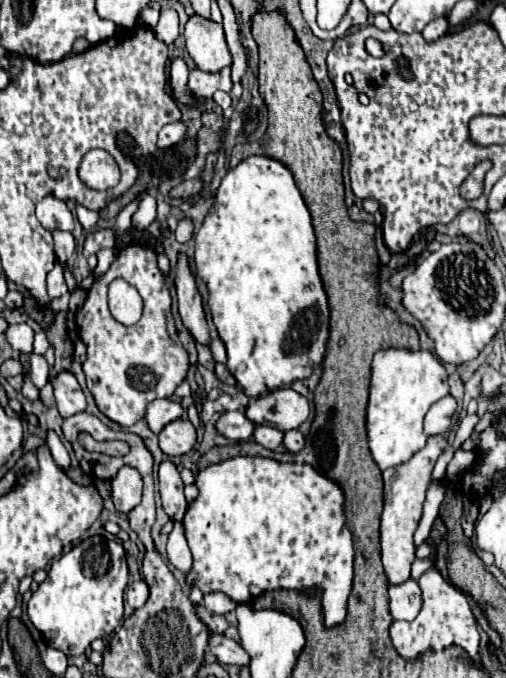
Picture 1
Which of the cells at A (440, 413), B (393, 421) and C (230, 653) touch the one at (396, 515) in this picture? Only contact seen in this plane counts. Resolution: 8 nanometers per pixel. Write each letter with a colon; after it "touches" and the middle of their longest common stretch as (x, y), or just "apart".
A: touches (437, 434)
B: touches (410, 457)
C: apart

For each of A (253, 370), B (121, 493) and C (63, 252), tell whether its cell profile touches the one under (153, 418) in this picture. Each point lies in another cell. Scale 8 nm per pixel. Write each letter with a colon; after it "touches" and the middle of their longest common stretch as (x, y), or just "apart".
A: apart
B: apart
C: apart

